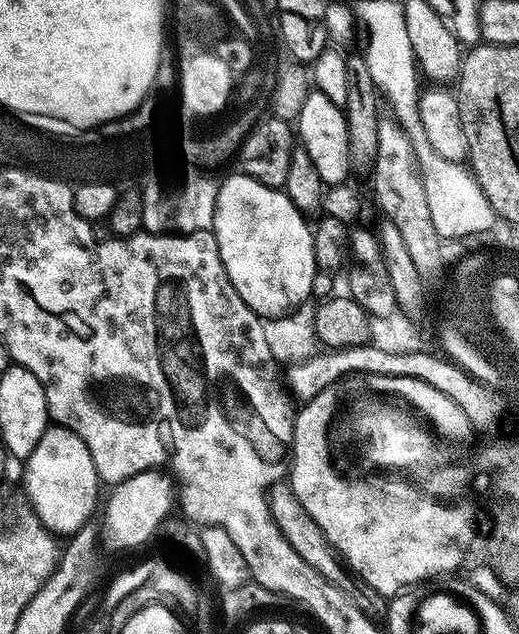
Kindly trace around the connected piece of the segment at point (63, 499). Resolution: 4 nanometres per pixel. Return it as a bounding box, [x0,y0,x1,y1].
[24,425,99,536]

